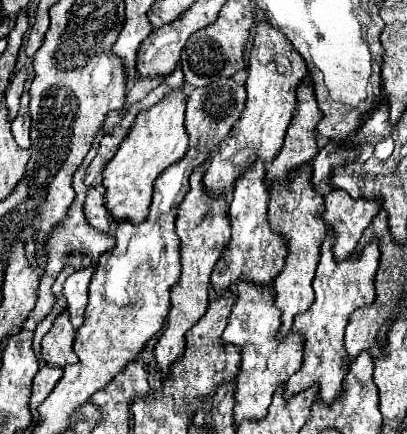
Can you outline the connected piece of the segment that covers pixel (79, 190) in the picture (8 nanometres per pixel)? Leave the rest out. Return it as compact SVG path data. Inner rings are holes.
M123 107L122 111L118 111L118 113L110 113L110 115L108 115L108 121L104 123L104 129L100 131L100 135L96 137L96 141L92 143L92 149L88 151L88 157L84 159L84 165L80 165L80 169L76 171L76 177L74 177L74 181L72 181L74 191L76 191L74 205L68 209L68 217L66 217L66 221L62 221L60 225L56 225L56 233L52 233L52 241L48 241L48 243L50 243L50 245L48 245L48 265L46 265L44 275L42 275L42 279L40 279L38 303L36 303L36 307L32 309L30 317L24 321L22 329L34 331L34 329L36 329L36 325L38 325L38 323L40 323L46 315L50 315L50 313L52 313L52 307L56 305L56 295L52 293L52 285L54 285L54 281L56 281L58 273L60 273L64 267L74 267L74 269L86 269L86 267L92 267L92 265L96 263L96 259L98 259L102 253L106 253L108 249L112 249L112 247L116 245L116 237L114 237L114 233L104 233L104 231L100 231L100 229L94 229L92 225L88 225L88 221L86 221L86 217L84 217L84 213L82 213L84 197L86 197L84 171L86 171L88 163L92 161L92 155L96 155L96 149L98 149L98 143L100 143L102 133L104 133L106 129L113 129L116 127L116 125L118 125L118 121L120 121L120 117L124 117L127 111L128 107Z

